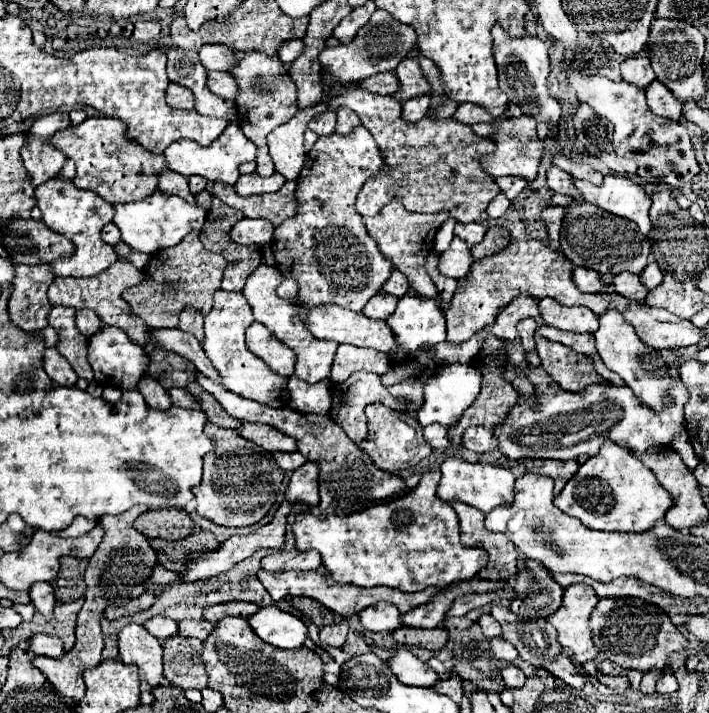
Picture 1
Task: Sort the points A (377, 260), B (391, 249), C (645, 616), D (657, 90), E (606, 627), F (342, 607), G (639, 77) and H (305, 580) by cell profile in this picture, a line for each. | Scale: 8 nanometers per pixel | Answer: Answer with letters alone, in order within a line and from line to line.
A
B
C E
D
F H
G

